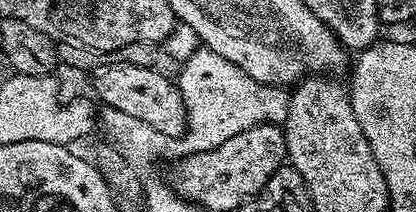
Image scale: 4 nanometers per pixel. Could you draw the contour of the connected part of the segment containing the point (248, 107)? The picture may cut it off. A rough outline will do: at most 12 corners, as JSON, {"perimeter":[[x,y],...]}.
{"perimeter":[[205,48],[176,74],[181,138],[103,109],[119,150],[177,160],[286,117],[281,86]]}

